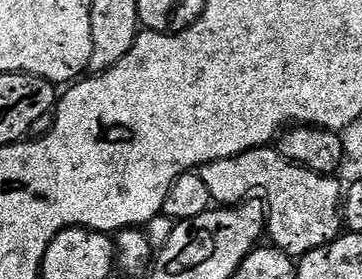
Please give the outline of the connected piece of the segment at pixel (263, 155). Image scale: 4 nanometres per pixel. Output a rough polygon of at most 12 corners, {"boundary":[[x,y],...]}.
{"boundary":[[278,148],[202,166],[216,206],[265,202],[292,259],[344,228],[344,186]]}

